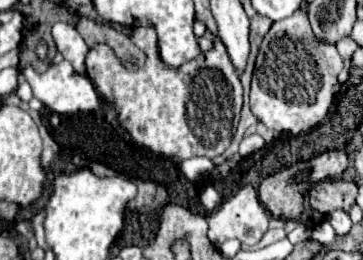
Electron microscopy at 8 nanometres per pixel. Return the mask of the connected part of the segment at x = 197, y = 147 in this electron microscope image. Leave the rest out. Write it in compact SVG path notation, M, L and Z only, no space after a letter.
M134 28L132 40L146 52L144 68L136 70L120 64L106 44L94 46L86 56L88 78L94 82L98 94L116 106L120 124L130 132L138 146L168 158L188 158L188 152L226 150L242 110L242 84L234 66L230 66L226 46L216 42L212 50L174 68L158 58L156 38L154 28Z

